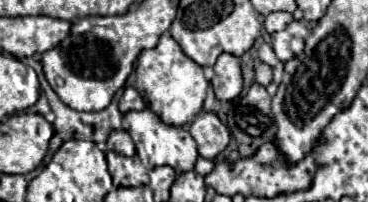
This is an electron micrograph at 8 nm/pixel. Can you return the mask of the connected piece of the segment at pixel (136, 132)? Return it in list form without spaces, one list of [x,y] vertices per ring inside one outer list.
[[[151,109],[131,111],[131,113],[125,115],[125,119],[129,121],[129,135],[135,143],[137,155],[147,169],[153,169],[153,167],[159,167],[159,165],[171,165],[179,173],[185,173],[185,171],[193,169],[199,153],[197,153],[197,145],[195,145],[193,137],[185,129],[165,125],[163,121],[159,121],[159,117],[155,113],[151,113]]]

